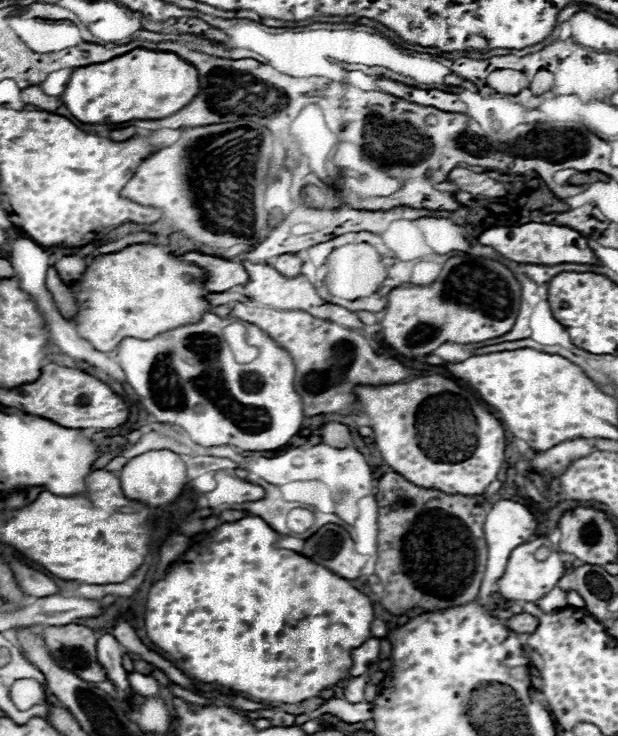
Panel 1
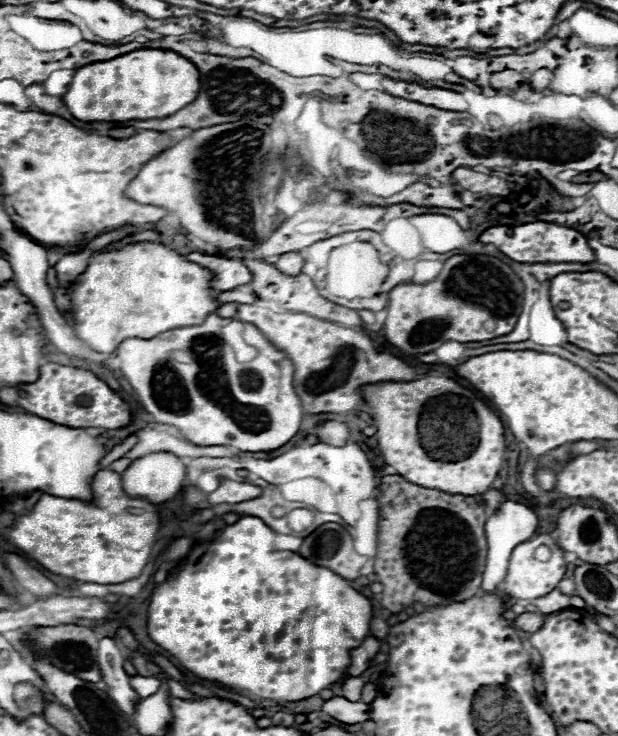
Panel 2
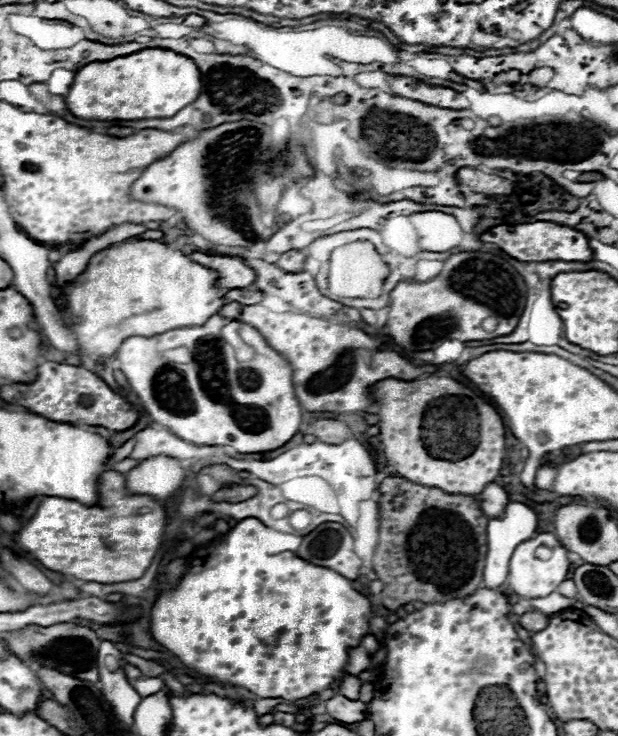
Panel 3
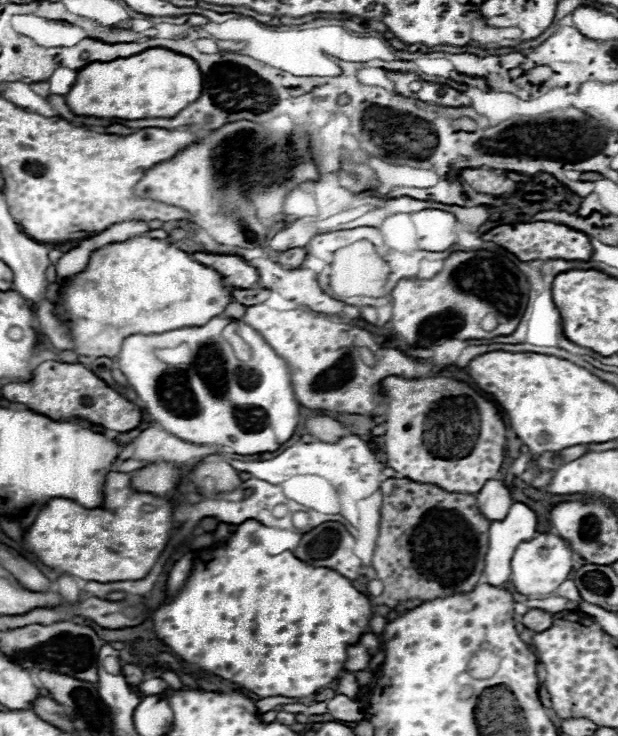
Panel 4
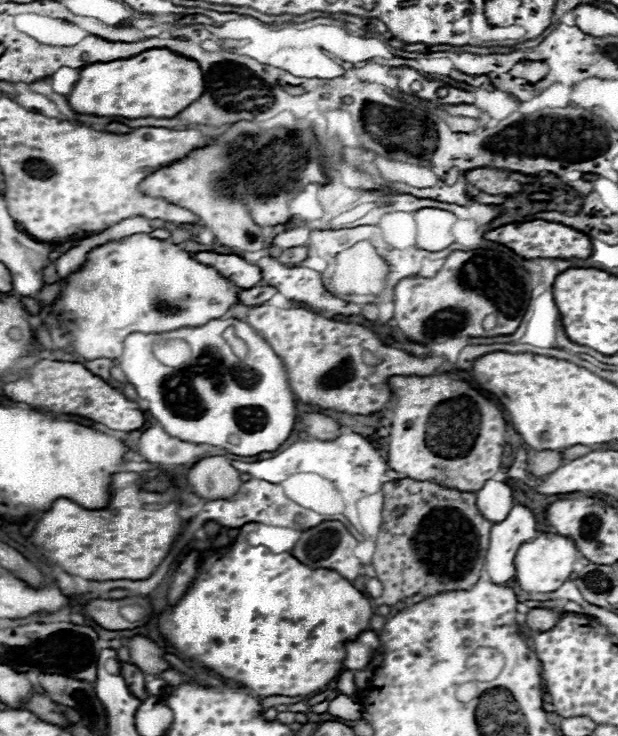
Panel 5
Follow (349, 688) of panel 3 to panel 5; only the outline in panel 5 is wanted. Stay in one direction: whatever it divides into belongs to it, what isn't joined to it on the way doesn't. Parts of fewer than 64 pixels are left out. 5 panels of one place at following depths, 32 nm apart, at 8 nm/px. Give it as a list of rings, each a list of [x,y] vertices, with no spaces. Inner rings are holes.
[[[344,670],[338,678],[338,684],[336,684],[336,690],[340,694],[346,694],[346,696],[354,696],[358,692],[356,684],[354,684],[354,674],[350,670]]]

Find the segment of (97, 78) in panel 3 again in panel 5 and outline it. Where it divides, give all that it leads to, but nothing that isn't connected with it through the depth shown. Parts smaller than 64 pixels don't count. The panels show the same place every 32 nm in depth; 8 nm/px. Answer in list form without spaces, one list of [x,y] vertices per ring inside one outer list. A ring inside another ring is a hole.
[[[152,48],[130,58],[94,62],[82,68],[68,104],[78,114],[120,116],[120,118],[172,118],[198,100],[204,92],[200,66],[168,48]]]

